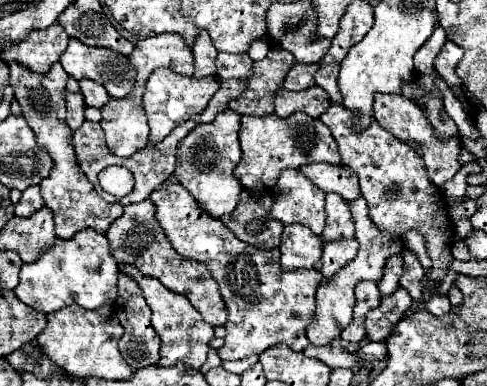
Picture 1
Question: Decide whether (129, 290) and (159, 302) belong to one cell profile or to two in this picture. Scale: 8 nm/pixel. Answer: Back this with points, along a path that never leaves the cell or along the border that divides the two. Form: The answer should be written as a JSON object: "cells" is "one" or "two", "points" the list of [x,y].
{"cells":"two","points":[[119,272],[127,273],[136,280],[136,283],[140,284],[140,289],[142,289],[142,293],[151,309],[152,327],[161,339],[159,357]]}

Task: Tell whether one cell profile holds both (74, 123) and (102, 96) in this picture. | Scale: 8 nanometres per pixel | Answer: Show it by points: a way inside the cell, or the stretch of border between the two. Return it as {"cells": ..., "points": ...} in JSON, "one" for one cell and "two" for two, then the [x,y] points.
{"cells":"two","points":[[78,80],[80,89],[82,90],[84,96],[84,101],[86,102],[87,106]]}

